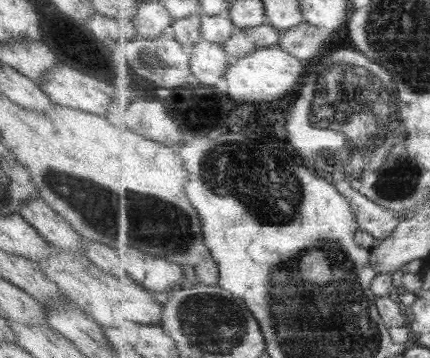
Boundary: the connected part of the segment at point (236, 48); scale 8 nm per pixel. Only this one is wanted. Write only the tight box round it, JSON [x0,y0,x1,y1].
[222,23,280,59]

